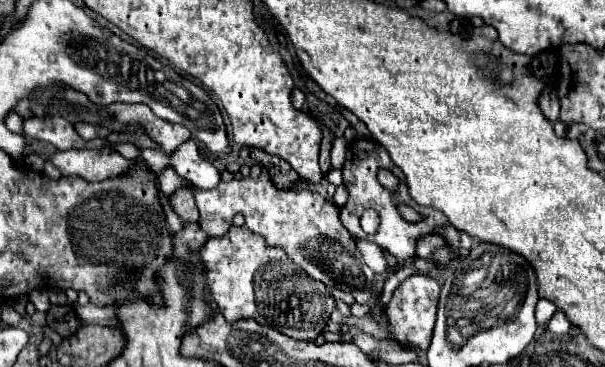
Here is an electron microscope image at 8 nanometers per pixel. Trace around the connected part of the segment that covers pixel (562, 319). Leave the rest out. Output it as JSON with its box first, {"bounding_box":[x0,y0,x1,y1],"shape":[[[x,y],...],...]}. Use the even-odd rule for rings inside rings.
{"bounding_box":[548,310,570,336],"shape":[[[558,310],[558,312],[552,316],[552,320],[548,322],[548,330],[550,330],[552,334],[564,336],[564,334],[568,334],[568,330],[570,330],[570,322],[568,322],[568,318]]]}

